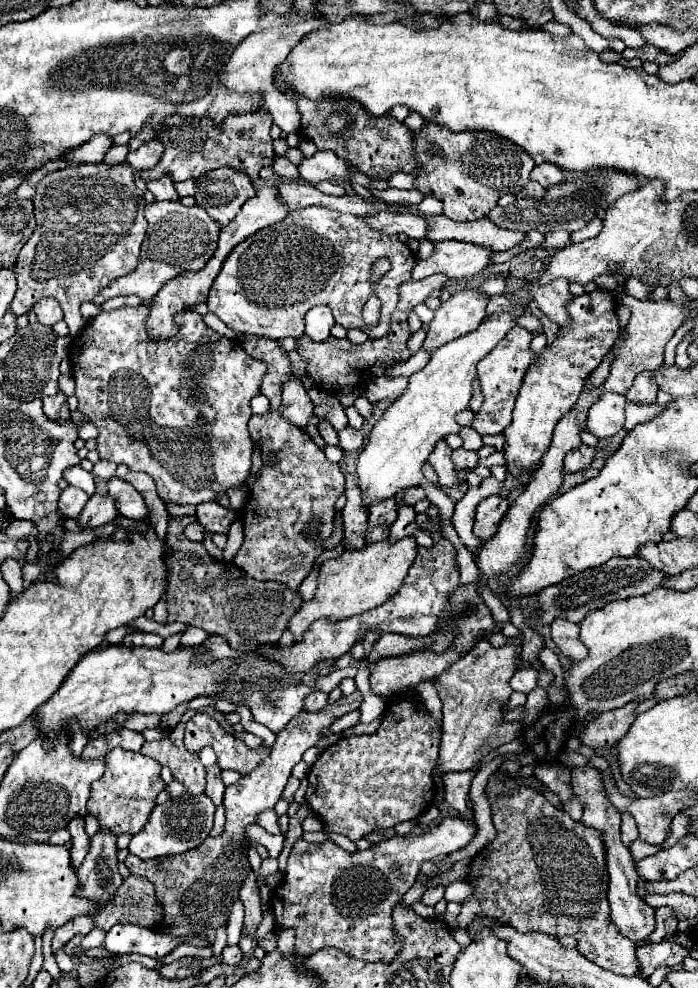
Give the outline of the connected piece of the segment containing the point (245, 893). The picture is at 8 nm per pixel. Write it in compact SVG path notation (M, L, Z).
M251 871L245 881L241 883L239 897L245 905L245 925L243 933L253 935L261 923L261 899L259 899L259 889L257 889L257 875Z

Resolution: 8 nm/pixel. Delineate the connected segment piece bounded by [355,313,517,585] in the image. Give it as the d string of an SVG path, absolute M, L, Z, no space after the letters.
M495 313L487 321L483 321L481 327L475 329L473 333L467 333L465 337L455 339L455 341L443 345L441 349L433 351L425 369L421 369L409 377L409 385L403 391L403 395L397 397L387 407L383 417L375 423L375 427L371 429L371 435L367 437L361 453L355 459L357 479L359 479L357 487L361 489L361 499L363 499L361 505L365 511L369 511L369 507L373 503L385 501L401 489L425 485L427 499L439 507L443 535L457 549L461 585L477 583L479 580L477 565L473 561L473 555L461 545L461 539L453 529L453 523L451 523L451 517L453 517L451 503L453 501L445 495L445 491L439 485L427 483L427 479L421 473L421 467L441 437L445 437L449 433L459 433L461 427L457 425L455 415L459 411L467 409L467 405L469 405L471 383L477 379L475 365L507 335L507 331L513 325L517 325L515 315Z

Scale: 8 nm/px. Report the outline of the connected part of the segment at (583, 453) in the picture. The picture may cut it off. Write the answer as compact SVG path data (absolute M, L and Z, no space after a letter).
M581 443L577 449L573 449L573 453L565 455L565 461L563 461L565 473L577 473L577 471L587 469L593 455L595 455L595 447L589 447L589 445Z

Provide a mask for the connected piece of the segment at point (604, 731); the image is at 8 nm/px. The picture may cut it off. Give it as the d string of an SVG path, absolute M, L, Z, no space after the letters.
M633 703L601 713L579 733L579 741L581 745L589 747L613 747L629 731L633 719L635 719Z

